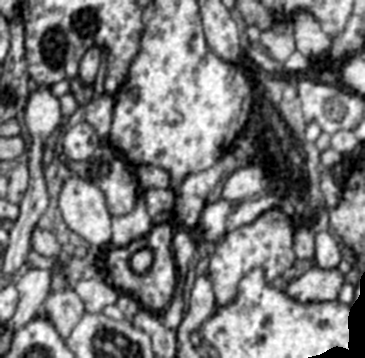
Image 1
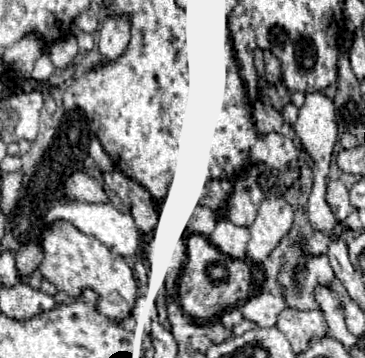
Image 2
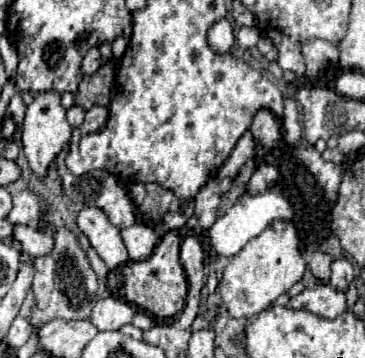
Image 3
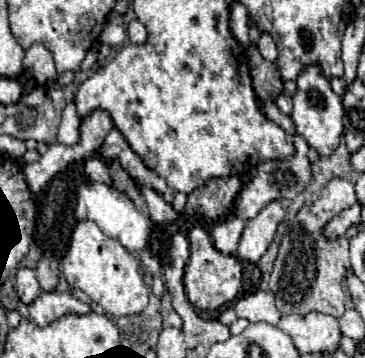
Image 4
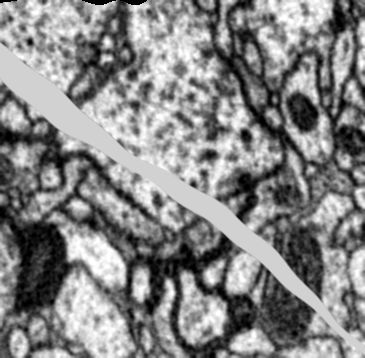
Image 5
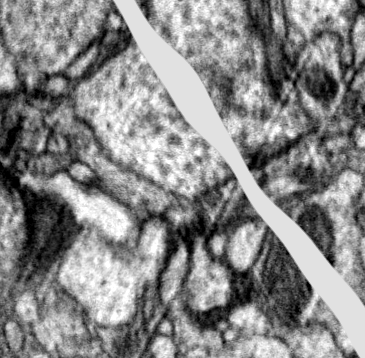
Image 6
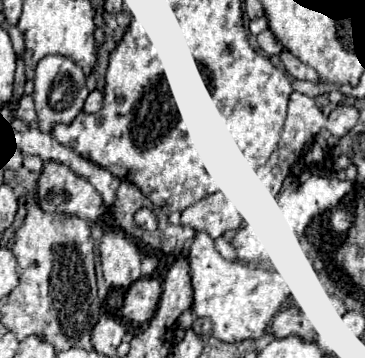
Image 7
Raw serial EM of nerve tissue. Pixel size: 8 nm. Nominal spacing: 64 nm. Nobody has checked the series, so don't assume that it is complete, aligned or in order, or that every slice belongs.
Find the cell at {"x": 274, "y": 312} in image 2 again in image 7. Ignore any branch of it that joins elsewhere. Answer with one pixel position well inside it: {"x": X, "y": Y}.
{"x": 106, "y": 334}

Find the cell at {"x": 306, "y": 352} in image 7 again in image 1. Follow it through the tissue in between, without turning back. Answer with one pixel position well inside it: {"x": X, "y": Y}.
{"x": 323, "y": 285}

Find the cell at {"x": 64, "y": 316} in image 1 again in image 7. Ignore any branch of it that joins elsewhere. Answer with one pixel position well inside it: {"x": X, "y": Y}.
{"x": 34, "y": 357}

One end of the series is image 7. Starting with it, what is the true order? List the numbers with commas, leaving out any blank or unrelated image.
7, 6, 5, 4, 3, 2, 1

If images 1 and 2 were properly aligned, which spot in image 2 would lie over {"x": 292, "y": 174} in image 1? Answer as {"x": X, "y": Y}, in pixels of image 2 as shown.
{"x": 43, "y": 182}

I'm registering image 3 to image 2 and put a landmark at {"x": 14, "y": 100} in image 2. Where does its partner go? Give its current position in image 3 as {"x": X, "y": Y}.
{"x": 326, "y": 92}

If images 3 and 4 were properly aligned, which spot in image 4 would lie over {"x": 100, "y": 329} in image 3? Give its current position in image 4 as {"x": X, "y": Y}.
{"x": 271, "y": 319}

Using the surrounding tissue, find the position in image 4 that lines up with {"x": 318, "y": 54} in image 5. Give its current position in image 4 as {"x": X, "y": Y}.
{"x": 329, "y": 42}

